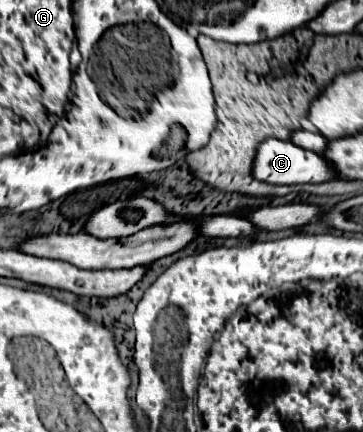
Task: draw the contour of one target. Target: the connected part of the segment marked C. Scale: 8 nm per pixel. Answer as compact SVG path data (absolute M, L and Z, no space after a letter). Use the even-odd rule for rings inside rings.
M267 139L259 145L259 151L255 155L253 171L255 179L271 183L271 185L299 185L299 183L323 183L329 179L335 179L333 167L317 153L305 151L301 147L295 147L293 143L279 141L279 139Z

